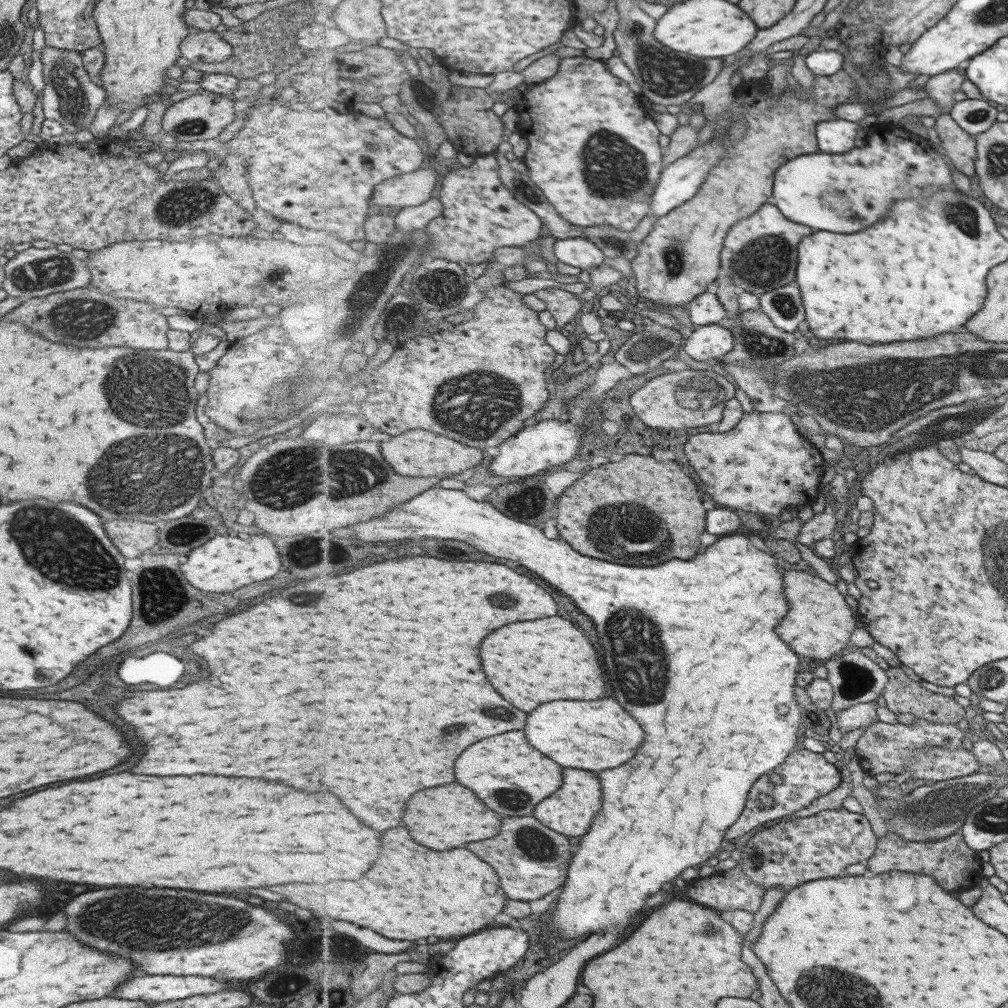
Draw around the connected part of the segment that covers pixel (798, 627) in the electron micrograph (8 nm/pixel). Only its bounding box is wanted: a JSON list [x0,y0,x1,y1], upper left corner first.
[781,570,858,661]

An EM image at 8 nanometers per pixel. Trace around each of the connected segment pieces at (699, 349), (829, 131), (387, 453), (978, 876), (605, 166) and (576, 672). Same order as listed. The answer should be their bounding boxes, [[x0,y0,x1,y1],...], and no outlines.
[[683,324,735,361],[816,119,862,154],[381,429,485,477],[867,832,984,890],[515,55,665,232],[481,616,607,712]]

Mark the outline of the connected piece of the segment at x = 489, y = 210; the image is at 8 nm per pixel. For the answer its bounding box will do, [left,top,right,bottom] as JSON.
[414,154,543,268]

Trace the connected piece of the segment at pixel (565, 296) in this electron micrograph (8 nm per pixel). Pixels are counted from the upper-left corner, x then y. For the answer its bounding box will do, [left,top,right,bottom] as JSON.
[534,288,588,325]

